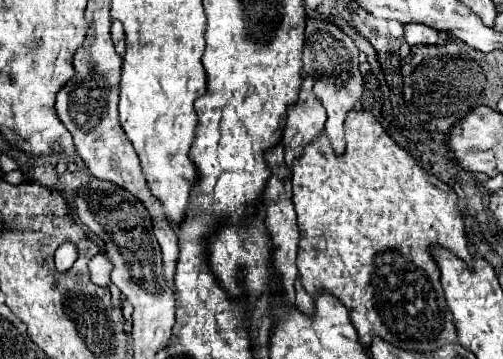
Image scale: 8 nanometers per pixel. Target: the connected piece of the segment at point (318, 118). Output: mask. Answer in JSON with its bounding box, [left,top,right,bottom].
[283,76,327,166]

